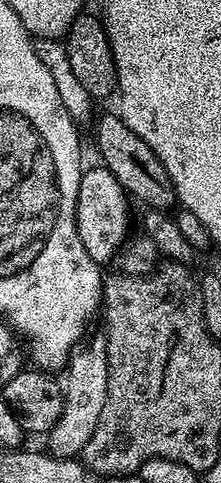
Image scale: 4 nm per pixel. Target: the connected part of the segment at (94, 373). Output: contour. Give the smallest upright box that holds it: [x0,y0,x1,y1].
[46,335,108,460]

